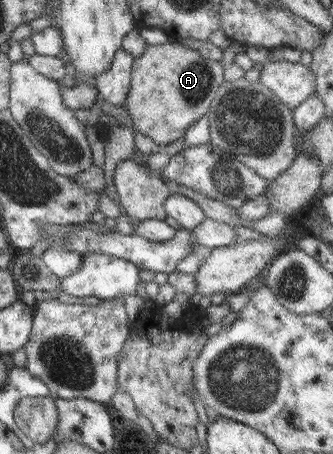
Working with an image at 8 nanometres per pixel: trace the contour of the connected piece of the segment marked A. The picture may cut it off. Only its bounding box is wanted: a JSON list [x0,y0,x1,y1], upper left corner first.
[124,41,224,147]

